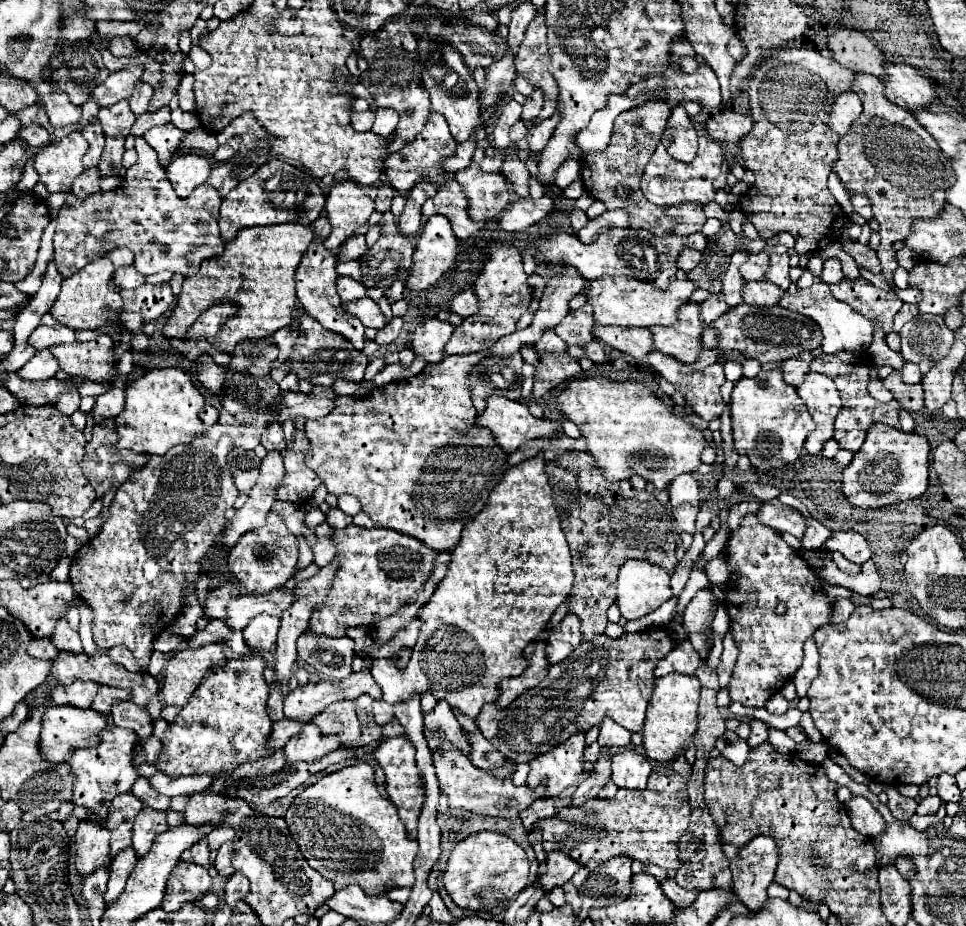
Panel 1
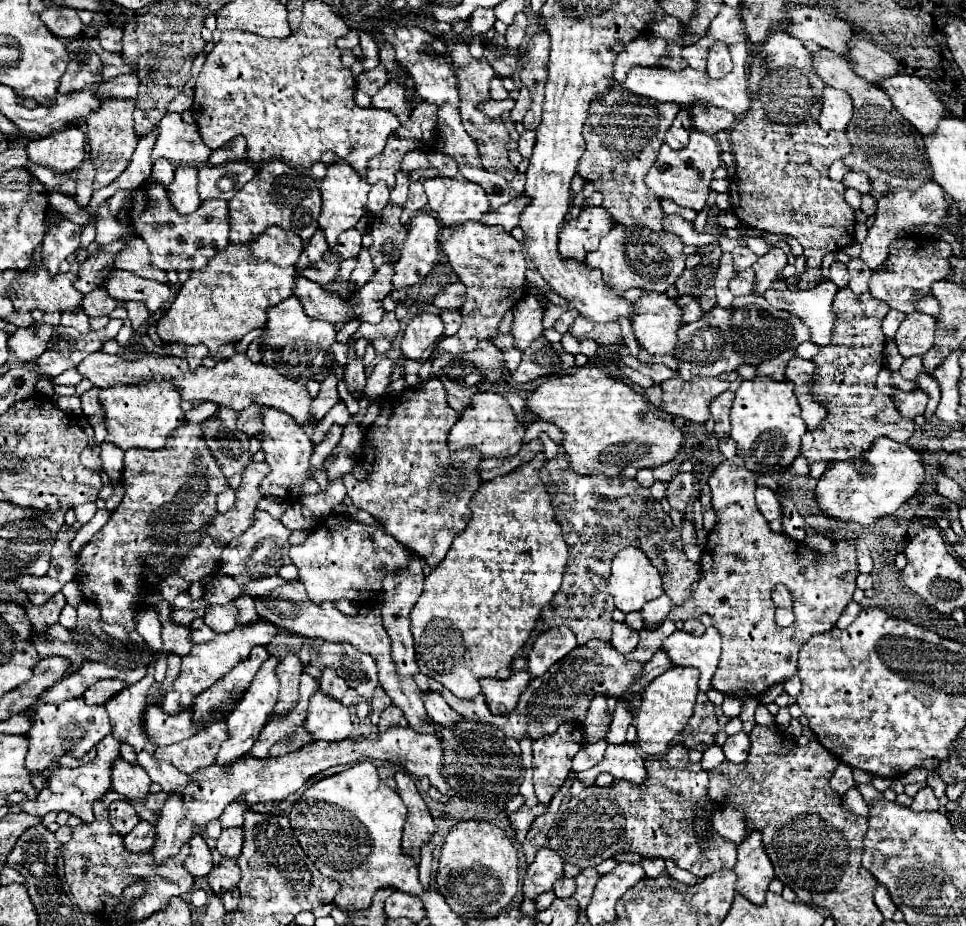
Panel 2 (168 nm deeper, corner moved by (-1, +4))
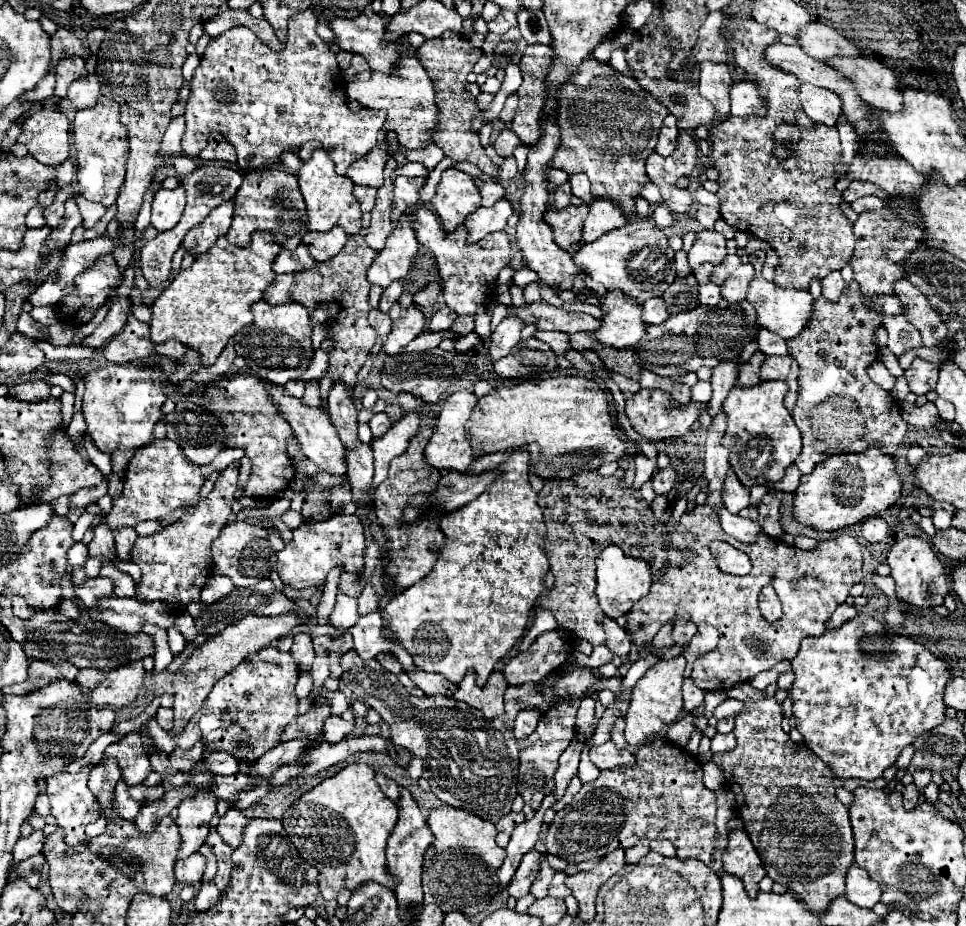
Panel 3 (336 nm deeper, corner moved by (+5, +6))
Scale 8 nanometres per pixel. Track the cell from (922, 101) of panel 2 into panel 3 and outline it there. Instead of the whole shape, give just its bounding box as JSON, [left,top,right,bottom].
[824,57,902,111]

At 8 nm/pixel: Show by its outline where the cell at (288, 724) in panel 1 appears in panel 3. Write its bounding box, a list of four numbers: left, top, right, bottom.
[104,733,152,785]

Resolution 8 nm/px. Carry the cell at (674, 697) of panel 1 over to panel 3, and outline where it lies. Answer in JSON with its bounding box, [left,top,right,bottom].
[624,655,686,747]

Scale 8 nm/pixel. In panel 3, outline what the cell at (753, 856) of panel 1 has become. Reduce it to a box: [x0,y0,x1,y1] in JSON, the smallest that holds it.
[722,829,766,899]

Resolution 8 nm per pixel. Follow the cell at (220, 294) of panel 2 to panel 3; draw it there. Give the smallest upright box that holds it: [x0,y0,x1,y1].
[150,231,282,367]

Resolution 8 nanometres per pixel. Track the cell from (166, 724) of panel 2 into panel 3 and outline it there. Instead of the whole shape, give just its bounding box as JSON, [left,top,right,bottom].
[170,647,300,763]

